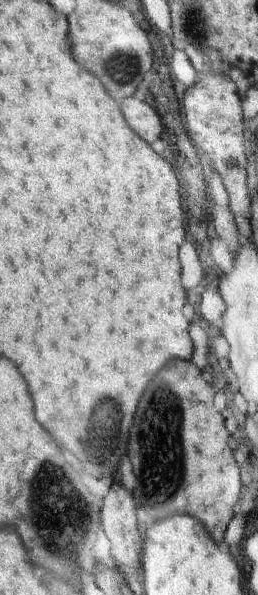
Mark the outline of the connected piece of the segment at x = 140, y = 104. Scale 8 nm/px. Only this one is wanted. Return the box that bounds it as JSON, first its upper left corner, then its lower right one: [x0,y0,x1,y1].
[123,96,163,143]

